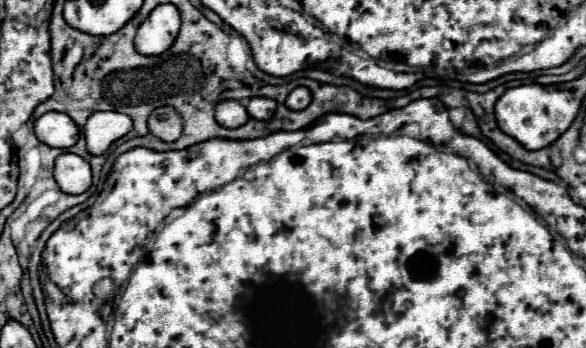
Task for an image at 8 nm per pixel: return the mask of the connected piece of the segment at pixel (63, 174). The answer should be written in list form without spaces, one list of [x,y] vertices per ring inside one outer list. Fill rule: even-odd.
[[[62,153],[56,159],[54,179],[64,193],[80,195],[92,185],[92,169],[82,157],[74,153]]]

